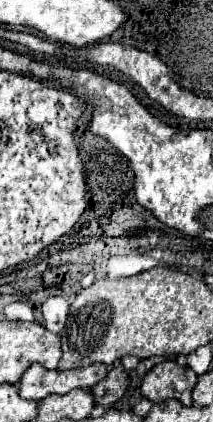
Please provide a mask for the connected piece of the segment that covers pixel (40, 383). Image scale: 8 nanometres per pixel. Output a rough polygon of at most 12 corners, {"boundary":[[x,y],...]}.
{"boundary":[[30,366],[18,382],[20,396],[42,400],[74,388],[92,388],[110,366],[74,370]]}

